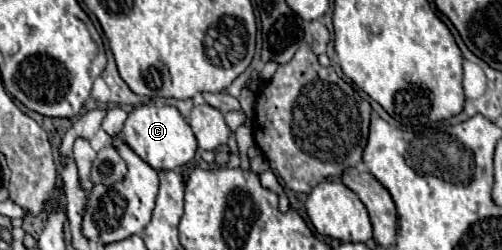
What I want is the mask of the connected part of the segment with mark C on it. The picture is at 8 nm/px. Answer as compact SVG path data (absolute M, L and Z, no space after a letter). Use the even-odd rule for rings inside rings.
M139 105L135 107L123 125L123 129L113 135L113 147L117 143L127 143L145 163L149 163L155 171L167 171L189 163L197 151L197 139L189 127L189 123L179 115L175 107L163 105Z

